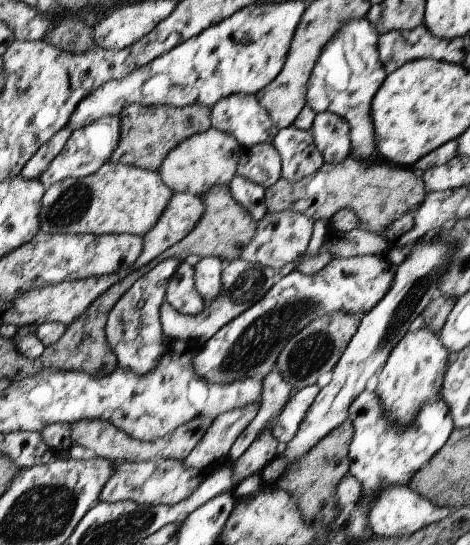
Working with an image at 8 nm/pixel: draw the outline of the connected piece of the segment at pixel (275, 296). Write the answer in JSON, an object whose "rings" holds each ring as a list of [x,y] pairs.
{"rings":[[[368,254],[334,259],[318,274],[304,276],[288,273],[240,316],[225,324],[192,356],[194,372],[212,384],[244,382],[248,378],[263,381],[276,366],[276,360],[292,336],[302,332],[316,317],[330,316],[344,310],[346,314],[368,314],[386,296],[394,280],[395,265],[385,254]]]}

